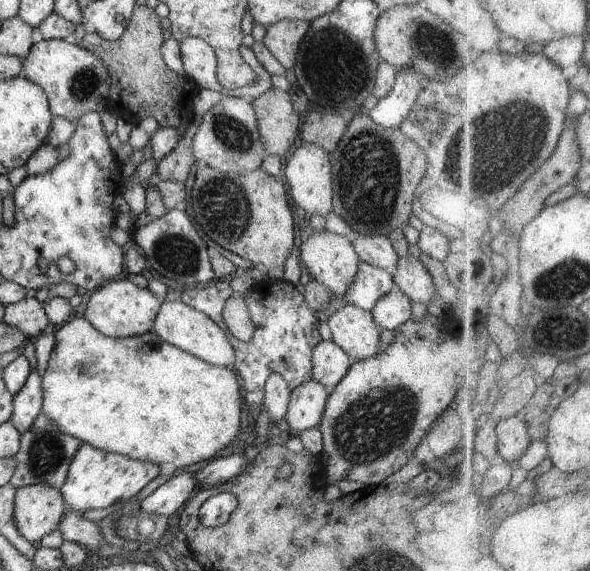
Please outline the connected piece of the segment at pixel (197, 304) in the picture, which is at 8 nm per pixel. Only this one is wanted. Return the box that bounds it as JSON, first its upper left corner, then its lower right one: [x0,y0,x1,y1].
[181,281,233,332]

